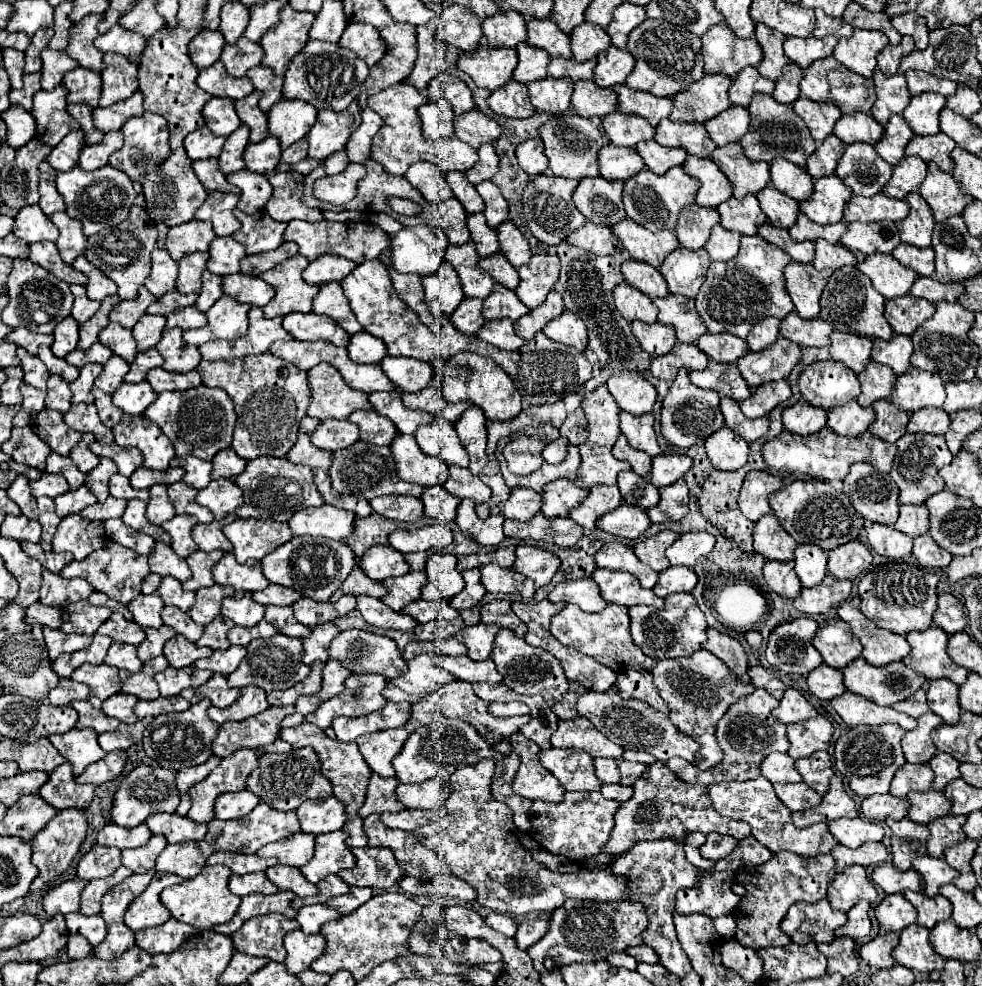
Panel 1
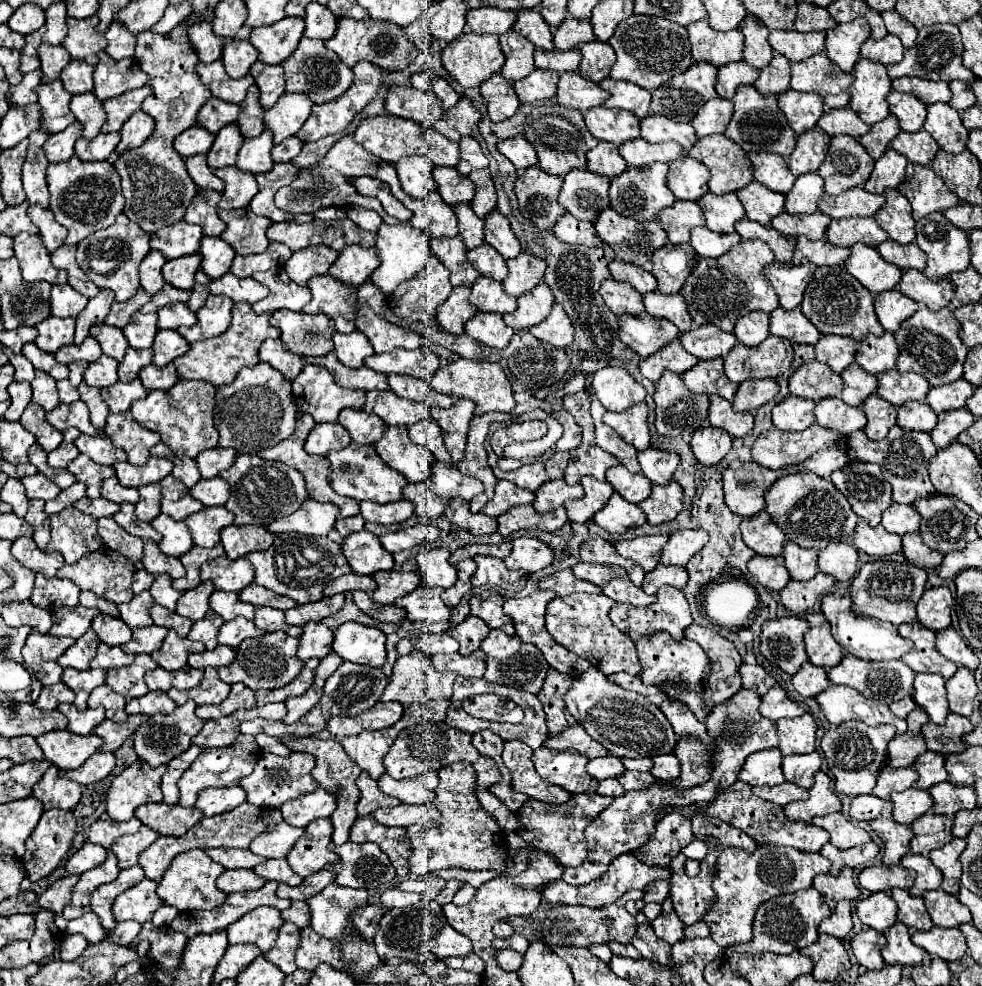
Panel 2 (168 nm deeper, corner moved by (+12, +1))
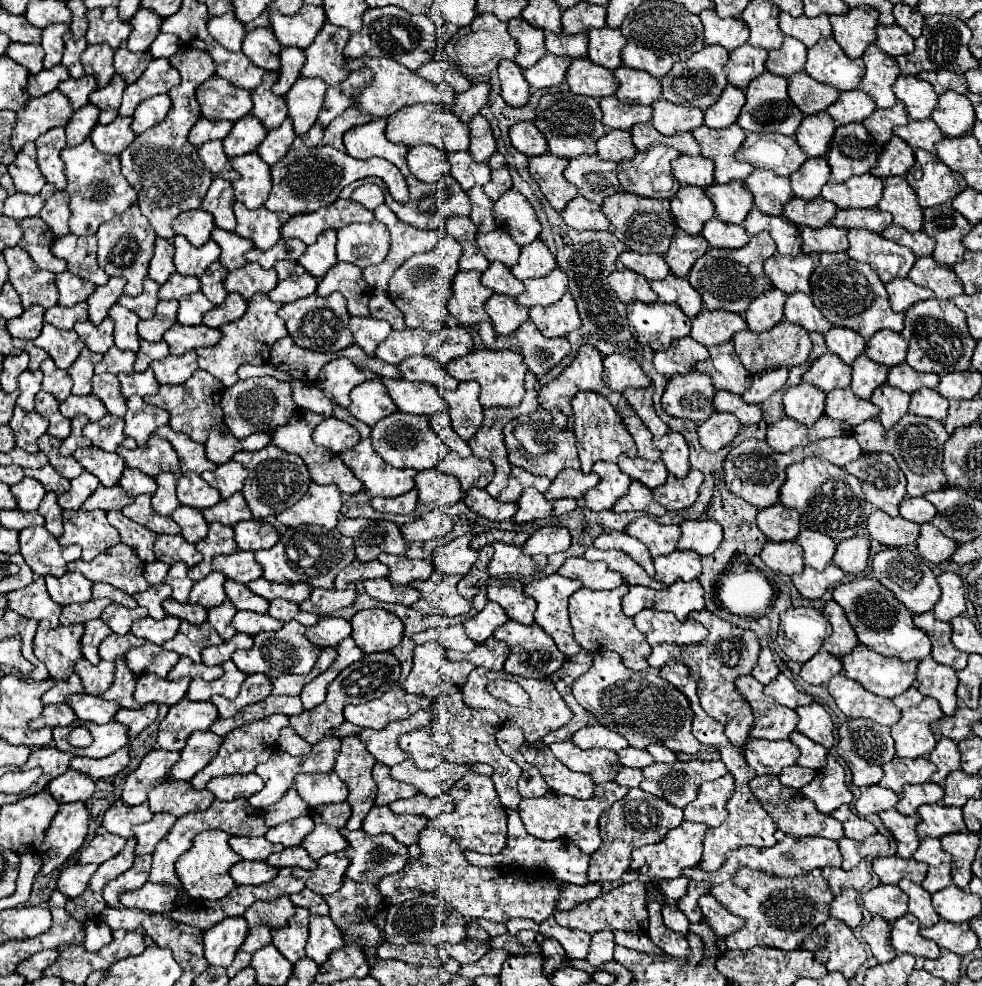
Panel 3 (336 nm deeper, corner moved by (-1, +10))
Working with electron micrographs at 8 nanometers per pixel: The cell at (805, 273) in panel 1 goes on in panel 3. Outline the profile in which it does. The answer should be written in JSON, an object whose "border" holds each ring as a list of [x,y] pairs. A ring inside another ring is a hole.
{"border":[[[773,254],[765,262],[765,274],[771,278],[773,286],[785,294],[795,292],[811,292],[809,278],[815,270],[815,256],[799,254],[799,256],[783,256]]]}

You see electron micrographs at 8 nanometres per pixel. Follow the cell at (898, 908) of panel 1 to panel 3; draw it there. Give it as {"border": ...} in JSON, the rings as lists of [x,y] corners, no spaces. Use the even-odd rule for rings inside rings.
{"border":[[[881,884],[865,892],[861,898],[871,914],[883,916],[889,924],[893,924],[899,916],[907,912],[907,894],[901,892],[897,886]]]}

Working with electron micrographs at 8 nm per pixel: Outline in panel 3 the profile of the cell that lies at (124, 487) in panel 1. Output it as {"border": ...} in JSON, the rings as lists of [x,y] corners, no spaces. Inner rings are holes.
{"border":[[[125,468],[119,486],[129,494],[129,496],[139,496],[139,494],[153,494],[157,490],[157,482],[145,474],[141,474],[139,470],[131,470]]]}

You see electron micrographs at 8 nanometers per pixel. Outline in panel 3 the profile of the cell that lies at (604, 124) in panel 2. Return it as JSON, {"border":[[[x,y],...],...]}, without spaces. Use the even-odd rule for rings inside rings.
{"border":[[[607,96],[599,100],[601,112],[603,112],[603,124],[605,128],[617,128],[617,130],[629,130],[635,124],[649,122],[651,120],[651,108],[649,106],[635,106],[635,104],[623,104],[615,96]]]}

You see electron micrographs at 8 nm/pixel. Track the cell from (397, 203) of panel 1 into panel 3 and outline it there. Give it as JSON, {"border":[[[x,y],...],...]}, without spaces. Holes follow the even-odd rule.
{"border":[[[315,146],[301,150],[291,148],[287,156],[279,160],[279,164],[271,166],[271,176],[273,176],[273,188],[267,196],[265,206],[275,212],[287,212],[289,216],[315,212],[319,208],[333,204],[345,186],[367,176],[379,176],[387,184],[391,196],[399,200],[399,204],[407,204],[407,182],[399,172],[399,168],[395,168],[391,162],[383,158],[355,160],[347,152],[339,152],[331,146]]]}

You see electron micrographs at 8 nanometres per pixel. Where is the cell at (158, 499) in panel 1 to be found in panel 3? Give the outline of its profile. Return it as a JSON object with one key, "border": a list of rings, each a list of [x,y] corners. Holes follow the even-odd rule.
{"border":[[[163,472],[155,480],[157,480],[157,492],[153,494],[153,500],[151,500],[153,510],[163,516],[169,516],[179,506],[179,500],[175,496],[175,484],[177,484],[175,474]]]}

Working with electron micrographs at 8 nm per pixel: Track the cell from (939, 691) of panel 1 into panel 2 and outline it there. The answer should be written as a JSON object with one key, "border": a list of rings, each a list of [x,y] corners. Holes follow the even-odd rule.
{"border":[[[918,673],[916,679],[914,679],[912,699],[930,715],[930,721],[942,725],[942,721],[948,715],[946,689],[944,689],[944,679],[942,677]]]}

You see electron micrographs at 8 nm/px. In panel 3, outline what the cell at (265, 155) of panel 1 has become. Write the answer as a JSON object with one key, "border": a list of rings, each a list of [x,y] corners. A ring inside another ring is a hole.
{"border":[[[285,118],[285,122],[275,128],[275,130],[269,130],[265,140],[259,144],[257,148],[257,154],[269,164],[277,164],[289,150],[291,150],[291,142],[295,138],[295,132],[293,132],[293,124],[291,124],[291,118]]]}

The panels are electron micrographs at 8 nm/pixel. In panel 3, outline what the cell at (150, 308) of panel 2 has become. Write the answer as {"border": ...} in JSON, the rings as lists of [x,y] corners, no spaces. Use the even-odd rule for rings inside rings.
{"border":[[[173,272],[169,276],[169,280],[161,286],[159,290],[159,300],[179,300],[183,296],[189,296],[189,294],[195,294],[199,292],[201,286],[199,286],[199,278],[191,278],[191,276],[181,276],[177,272]]]}

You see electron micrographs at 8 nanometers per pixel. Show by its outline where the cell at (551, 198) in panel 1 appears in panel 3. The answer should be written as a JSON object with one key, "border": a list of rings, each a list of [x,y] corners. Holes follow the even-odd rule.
{"border":[[[543,154],[529,158],[529,168],[531,168],[531,178],[539,184],[543,196],[553,204],[557,212],[563,212],[565,204],[571,202],[575,196],[579,196],[577,188],[565,180],[563,170],[567,168],[569,160],[559,158],[553,154]]]}

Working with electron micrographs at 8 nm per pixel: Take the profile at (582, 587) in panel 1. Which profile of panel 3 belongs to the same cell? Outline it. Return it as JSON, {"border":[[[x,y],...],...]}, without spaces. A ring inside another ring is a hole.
{"border":[[[567,558],[559,568],[559,574],[581,580],[581,584],[591,590],[611,590],[623,584],[623,578],[617,572],[611,572],[605,562],[589,562],[585,558]]]}

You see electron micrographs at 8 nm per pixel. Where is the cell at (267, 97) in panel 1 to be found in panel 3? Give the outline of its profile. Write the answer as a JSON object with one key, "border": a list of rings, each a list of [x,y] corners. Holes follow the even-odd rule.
{"border":[[[283,48],[281,50],[281,68],[279,68],[279,78],[273,86],[273,92],[279,96],[285,96],[293,82],[299,78],[299,72],[305,64],[305,52],[299,48]]]}

